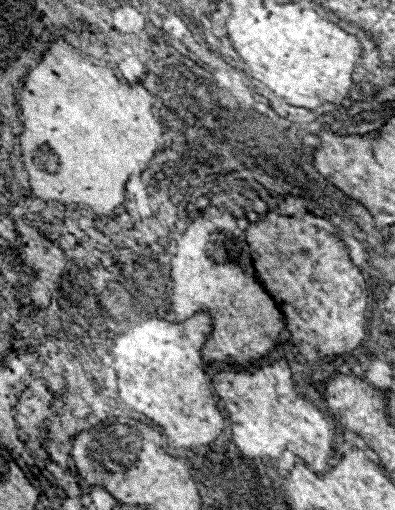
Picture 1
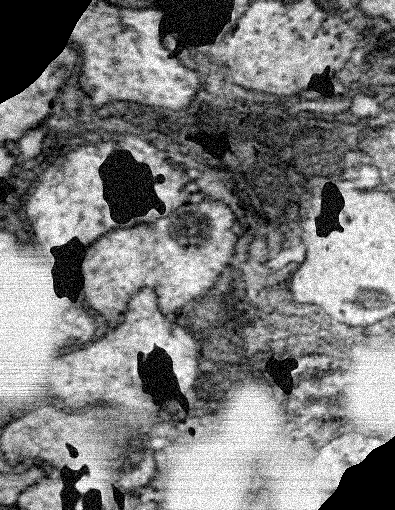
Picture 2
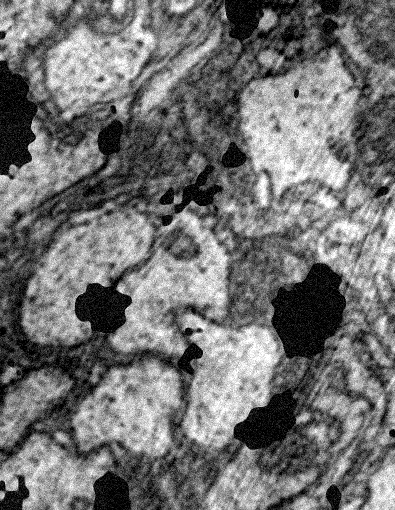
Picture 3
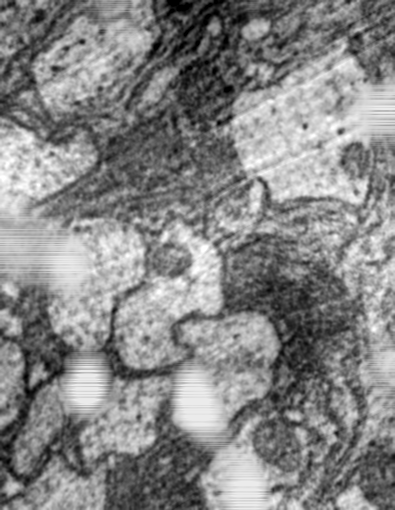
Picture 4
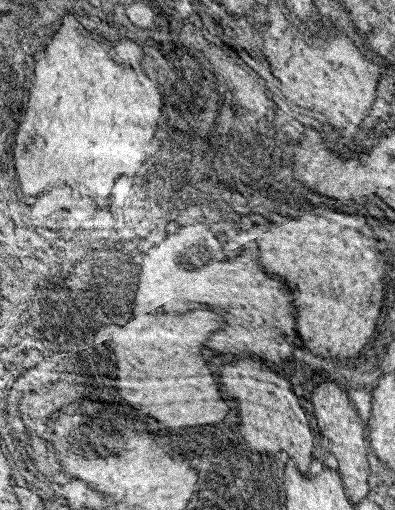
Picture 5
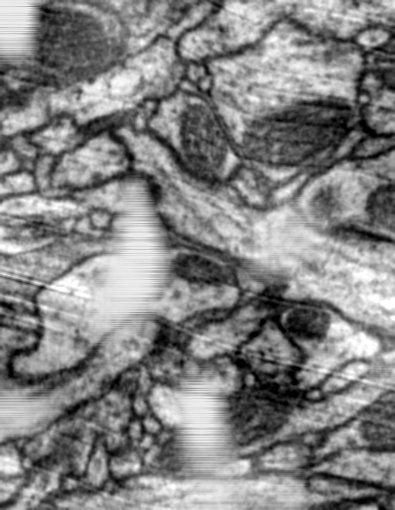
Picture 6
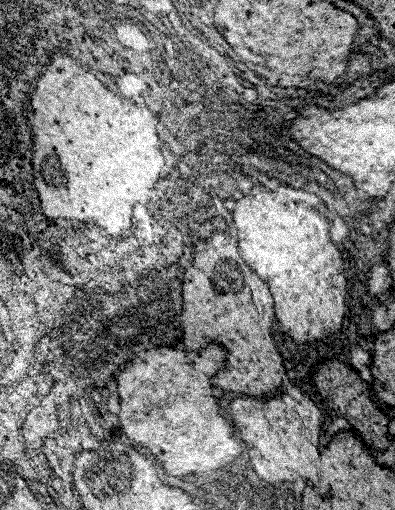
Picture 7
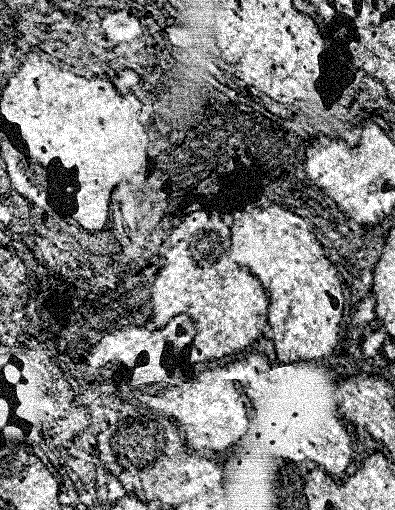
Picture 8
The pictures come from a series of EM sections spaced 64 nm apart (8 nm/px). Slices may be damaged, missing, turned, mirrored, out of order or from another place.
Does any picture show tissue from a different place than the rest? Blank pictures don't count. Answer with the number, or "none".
6

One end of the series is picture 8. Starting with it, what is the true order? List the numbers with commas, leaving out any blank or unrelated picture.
8, 2, 1, 7, 4, 3, 5

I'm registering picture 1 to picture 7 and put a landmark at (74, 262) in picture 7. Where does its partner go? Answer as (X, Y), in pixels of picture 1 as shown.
(67, 237)

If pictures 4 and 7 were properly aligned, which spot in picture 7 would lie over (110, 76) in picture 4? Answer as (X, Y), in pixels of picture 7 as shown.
(271, 59)

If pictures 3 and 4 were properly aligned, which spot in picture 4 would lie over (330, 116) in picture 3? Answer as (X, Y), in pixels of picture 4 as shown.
(343, 116)

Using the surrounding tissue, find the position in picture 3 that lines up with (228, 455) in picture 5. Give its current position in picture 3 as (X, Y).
(183, 476)

